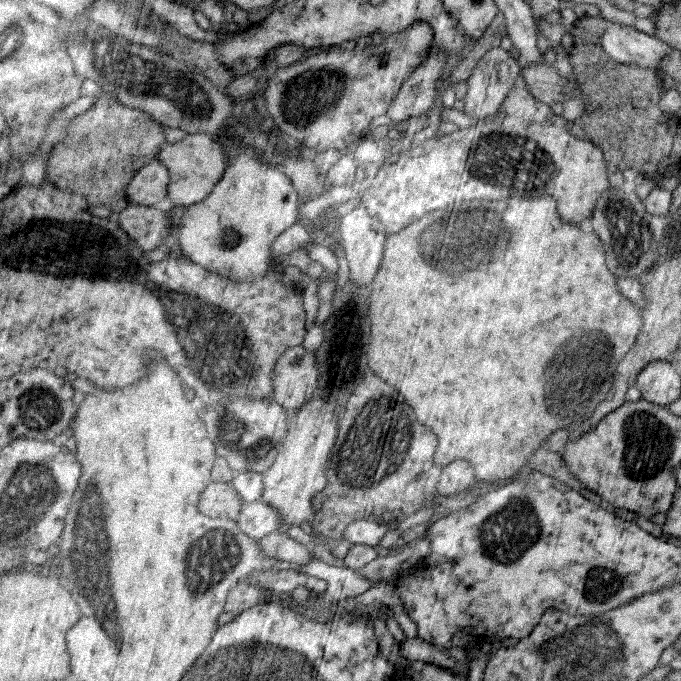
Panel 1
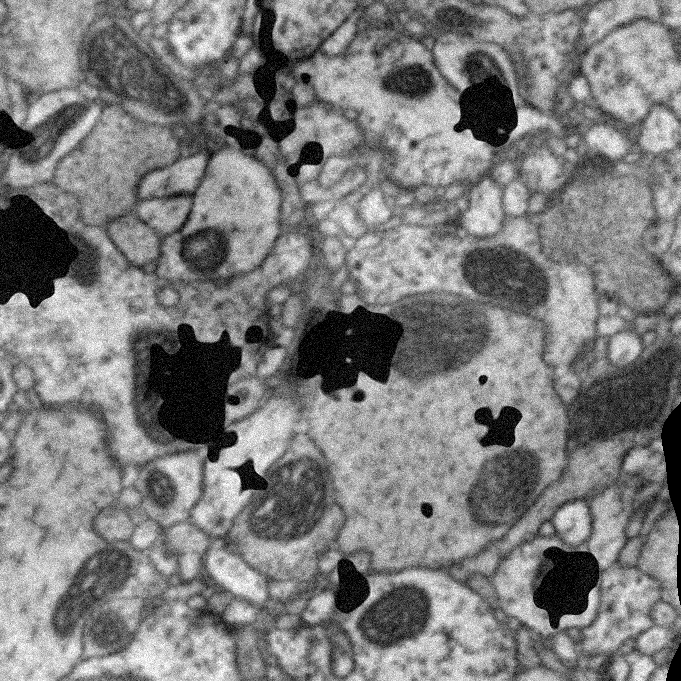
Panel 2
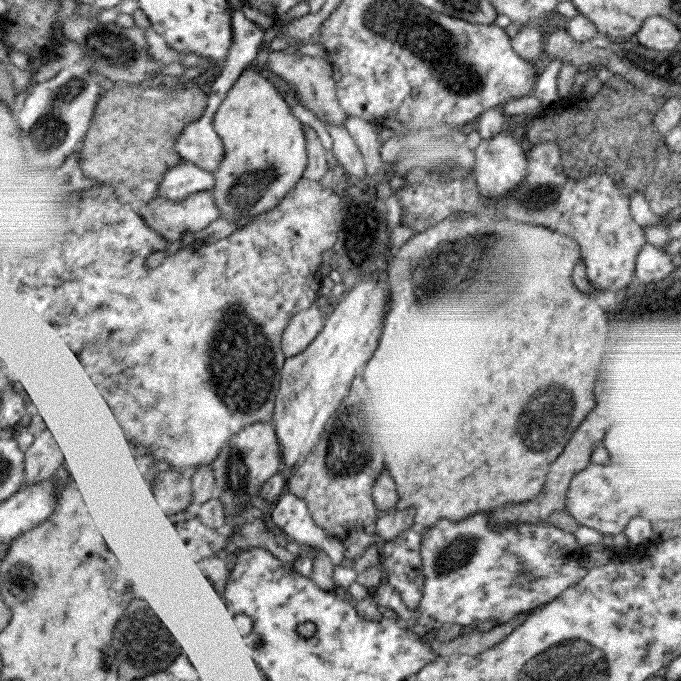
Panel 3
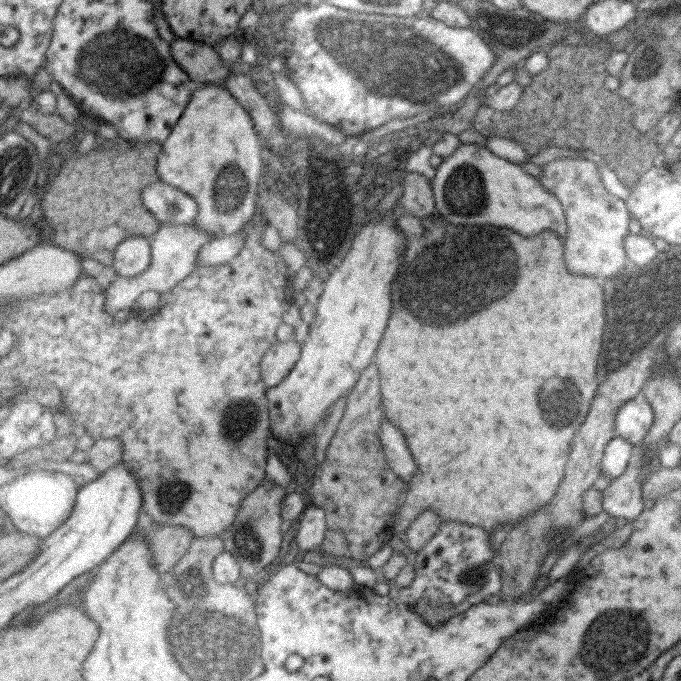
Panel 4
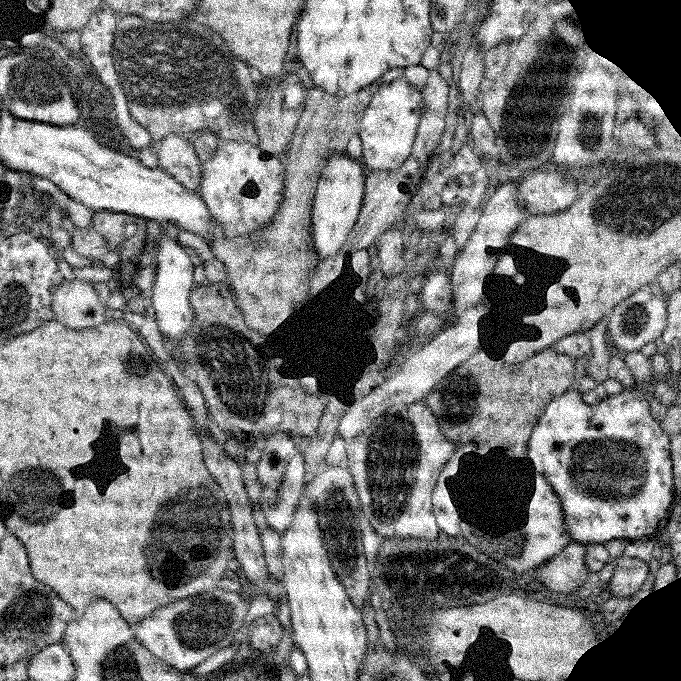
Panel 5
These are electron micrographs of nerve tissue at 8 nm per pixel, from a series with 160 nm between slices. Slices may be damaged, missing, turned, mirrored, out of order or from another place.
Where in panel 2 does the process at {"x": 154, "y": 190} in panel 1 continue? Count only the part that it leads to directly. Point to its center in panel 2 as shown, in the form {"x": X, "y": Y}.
{"x": 186, "y": 178}

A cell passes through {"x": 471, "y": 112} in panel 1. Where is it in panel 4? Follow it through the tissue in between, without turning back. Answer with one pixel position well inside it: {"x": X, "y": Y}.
{"x": 473, "y": 187}

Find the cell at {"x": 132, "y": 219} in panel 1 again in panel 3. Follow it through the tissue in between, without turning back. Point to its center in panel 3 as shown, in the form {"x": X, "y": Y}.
{"x": 173, "y": 219}

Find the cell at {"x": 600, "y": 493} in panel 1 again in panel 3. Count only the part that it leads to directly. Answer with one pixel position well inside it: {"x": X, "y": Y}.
{"x": 604, "y": 498}

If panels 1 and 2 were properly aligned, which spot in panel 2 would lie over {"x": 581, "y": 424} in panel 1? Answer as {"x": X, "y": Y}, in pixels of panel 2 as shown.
{"x": 497, "y": 533}

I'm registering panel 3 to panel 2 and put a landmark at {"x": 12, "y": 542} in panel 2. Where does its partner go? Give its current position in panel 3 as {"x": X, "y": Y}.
{"x": 42, "y": 564}

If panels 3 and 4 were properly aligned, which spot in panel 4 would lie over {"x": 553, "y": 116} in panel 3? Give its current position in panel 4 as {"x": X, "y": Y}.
{"x": 508, "y": 95}

